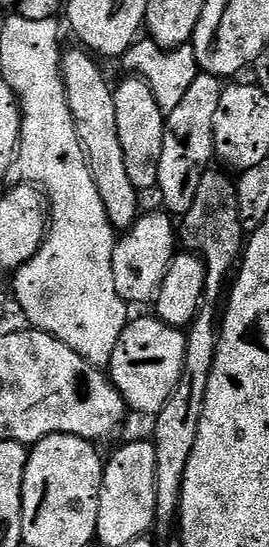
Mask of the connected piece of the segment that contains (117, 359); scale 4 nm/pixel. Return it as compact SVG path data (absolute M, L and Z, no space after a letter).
M157 316L138 317L129 322L126 330L120 335L120 339L116 343L116 351L112 355L108 366L108 376L114 383L114 388L118 394L126 400L127 406L131 410L134 409L138 413L150 413L149 415L157 415L164 407L164 403L168 403L168 399L172 395L172 391L176 391L176 387L182 378L184 371L184 359L186 358L186 333L181 328L169 325L158 320Z

